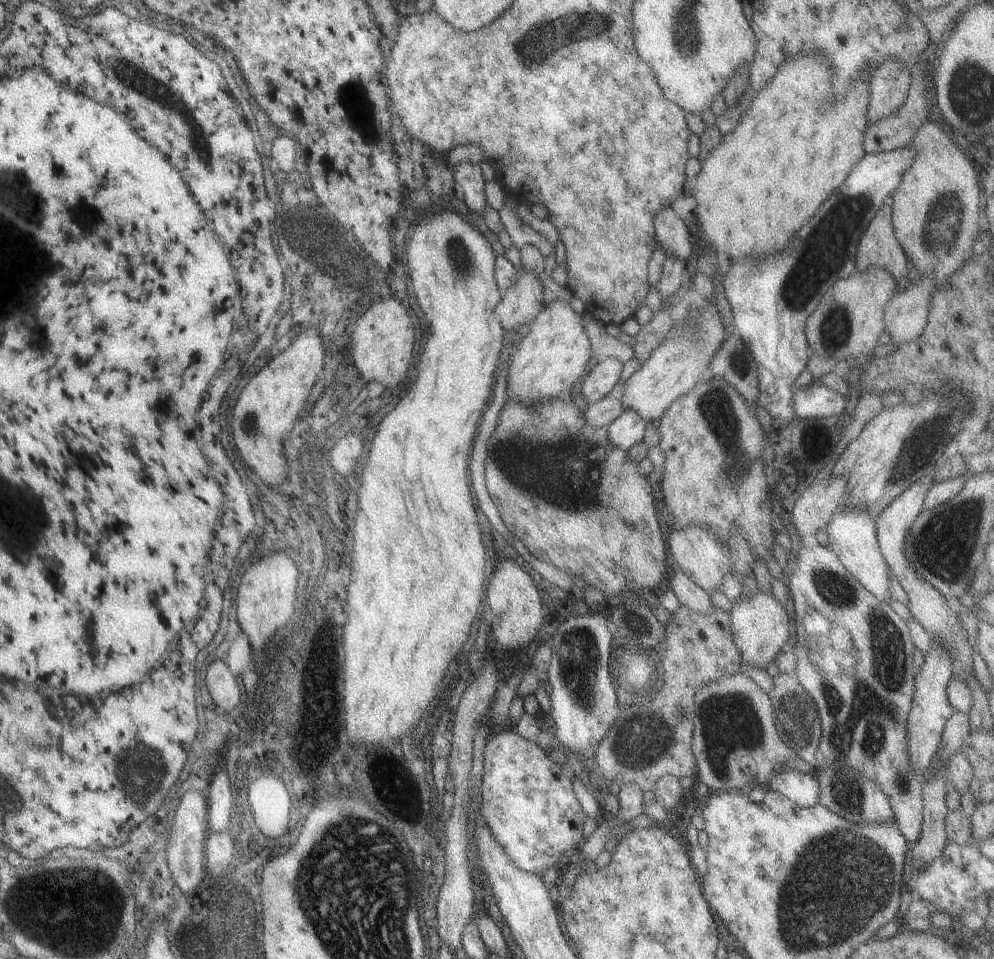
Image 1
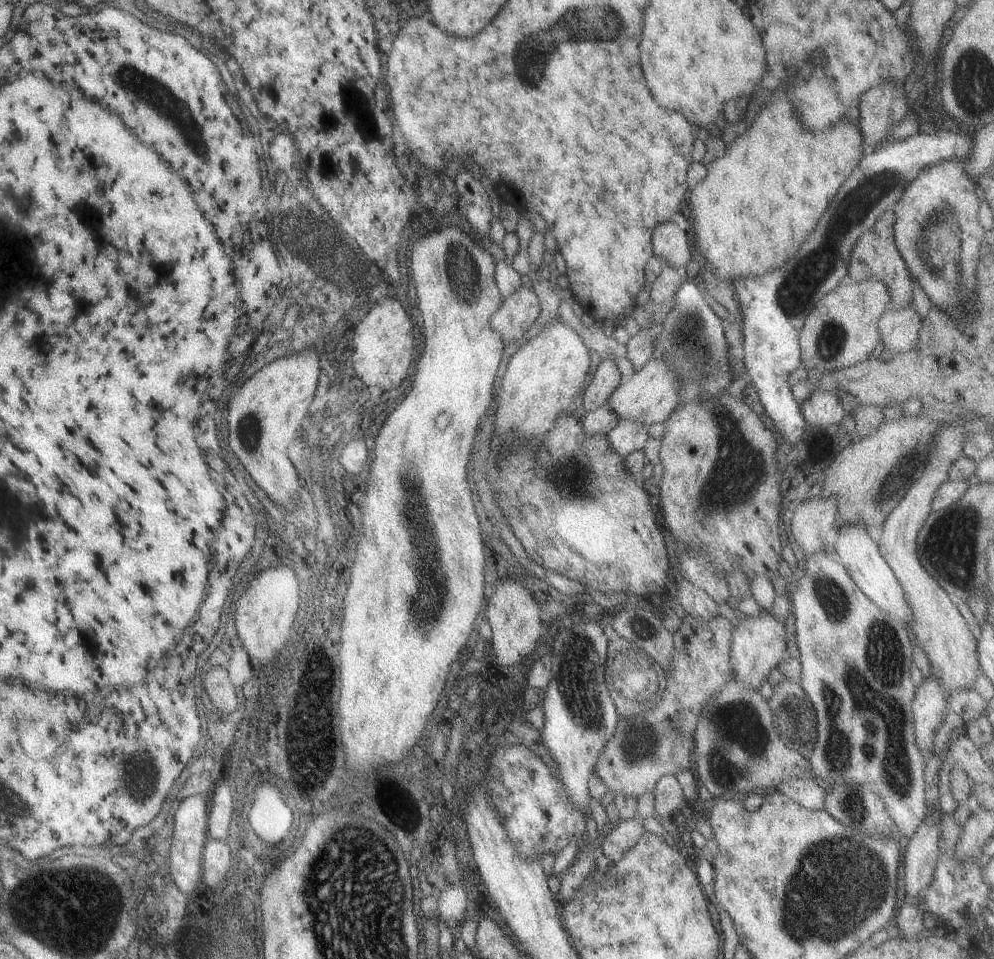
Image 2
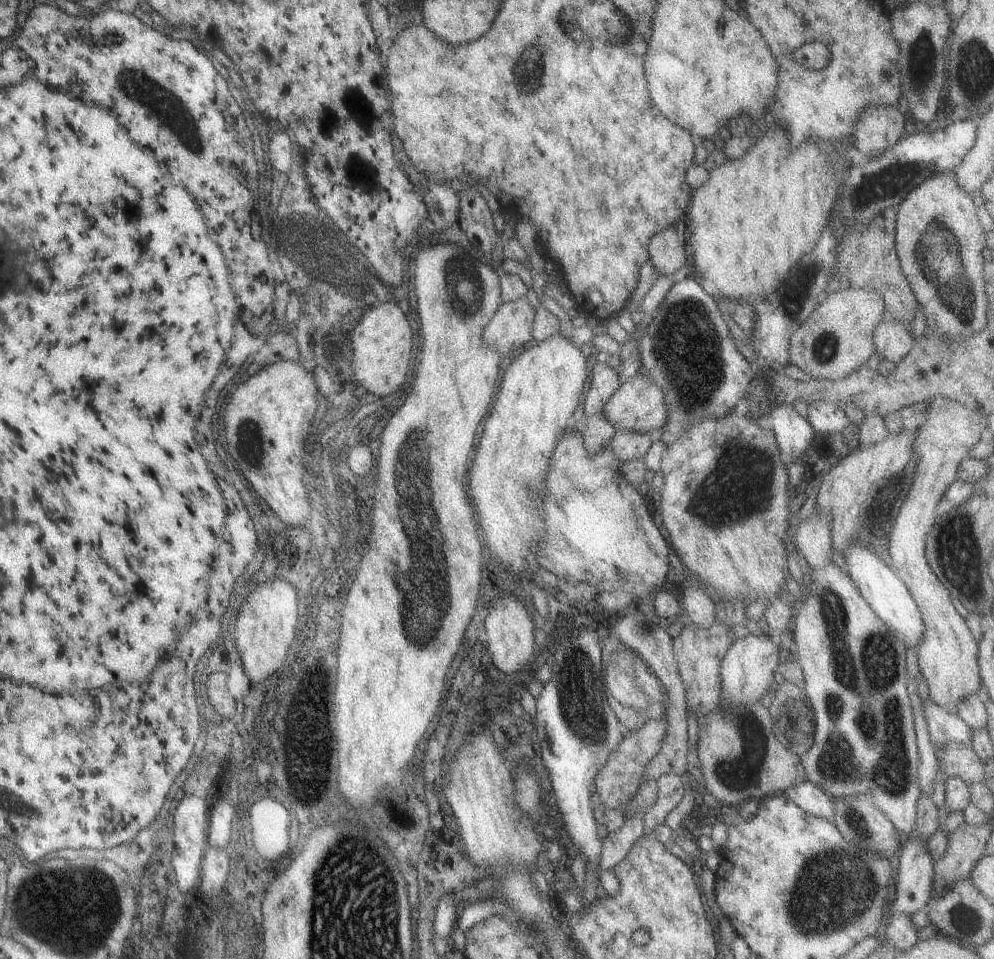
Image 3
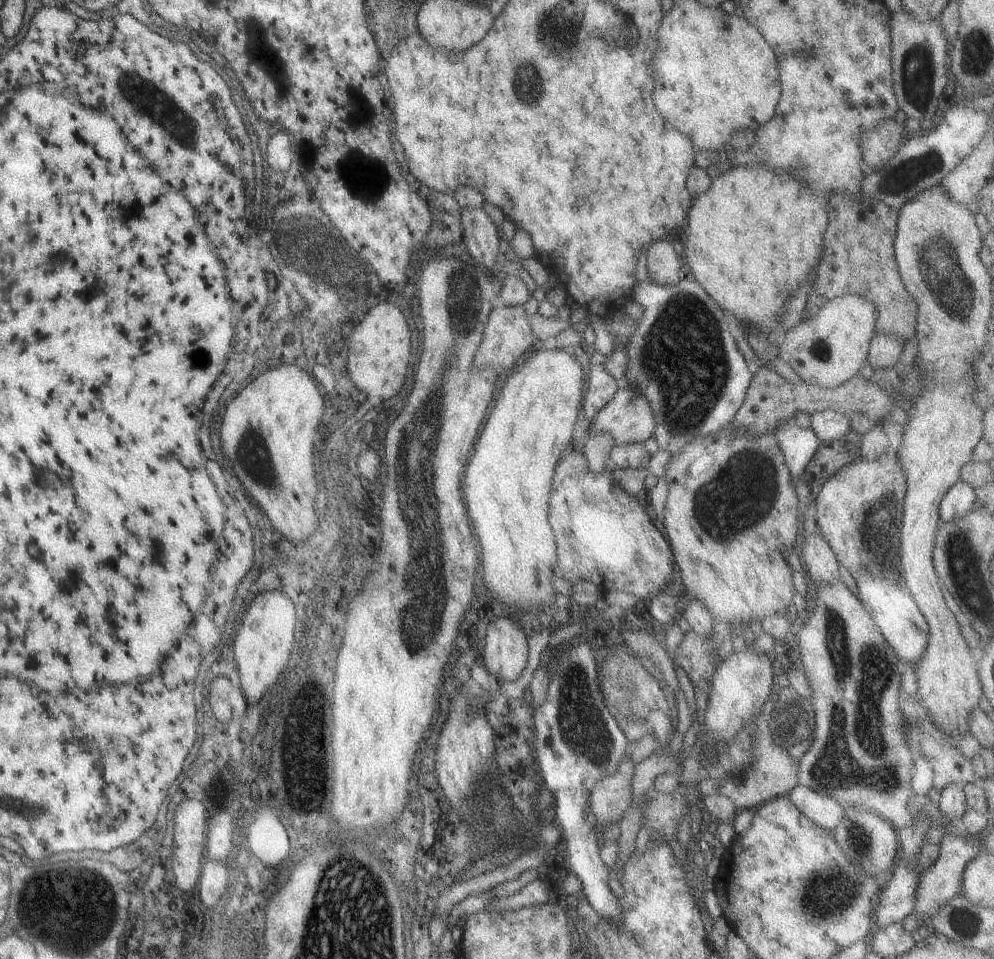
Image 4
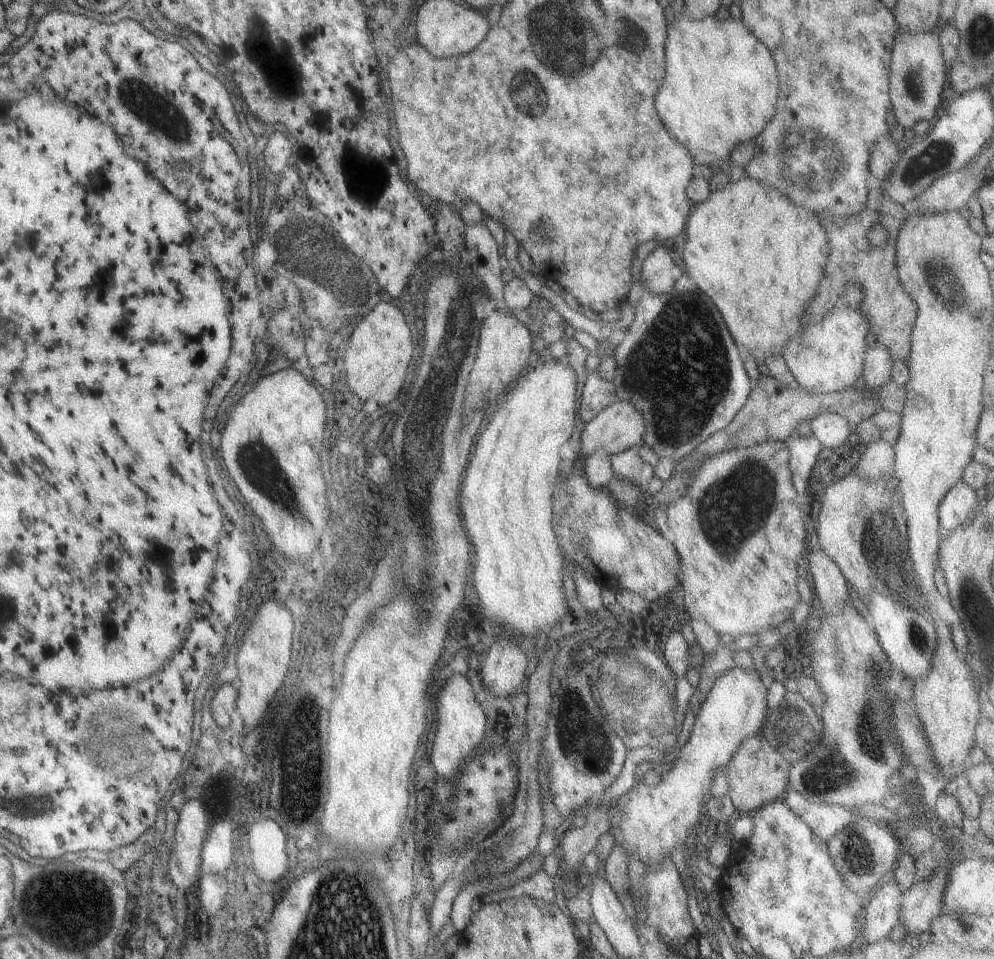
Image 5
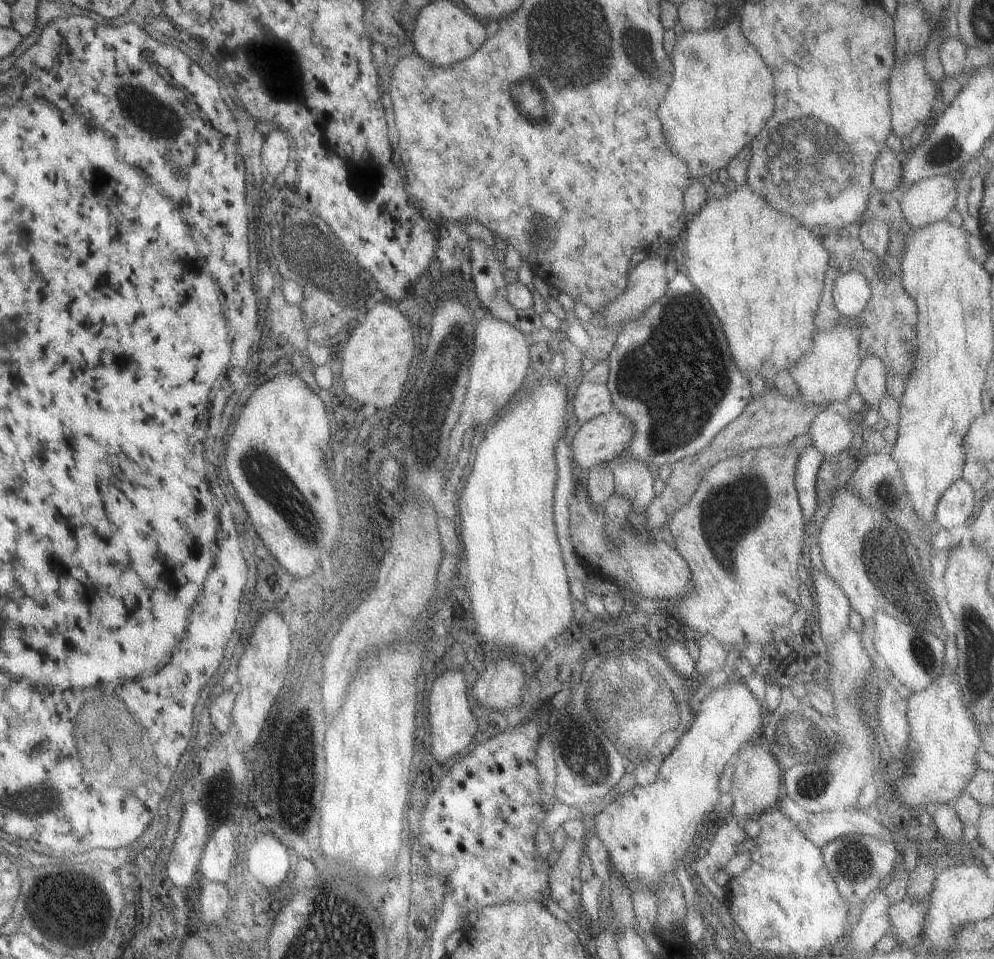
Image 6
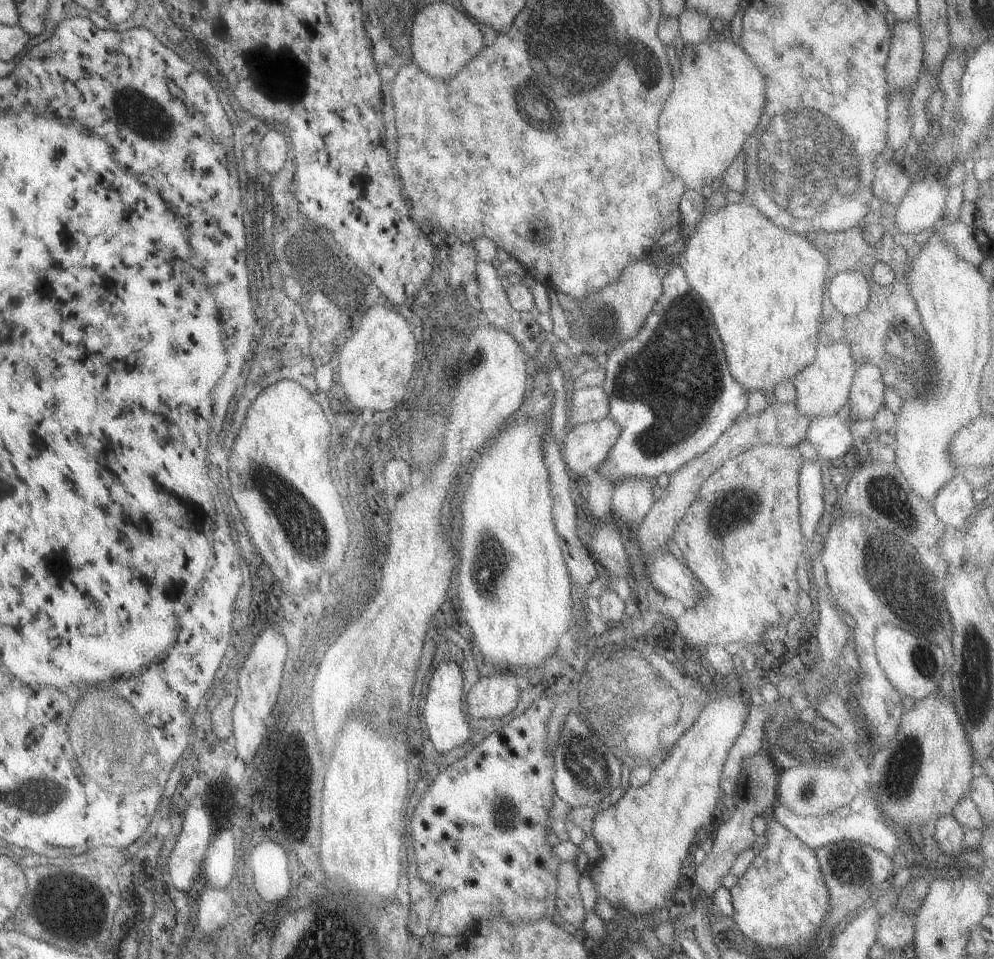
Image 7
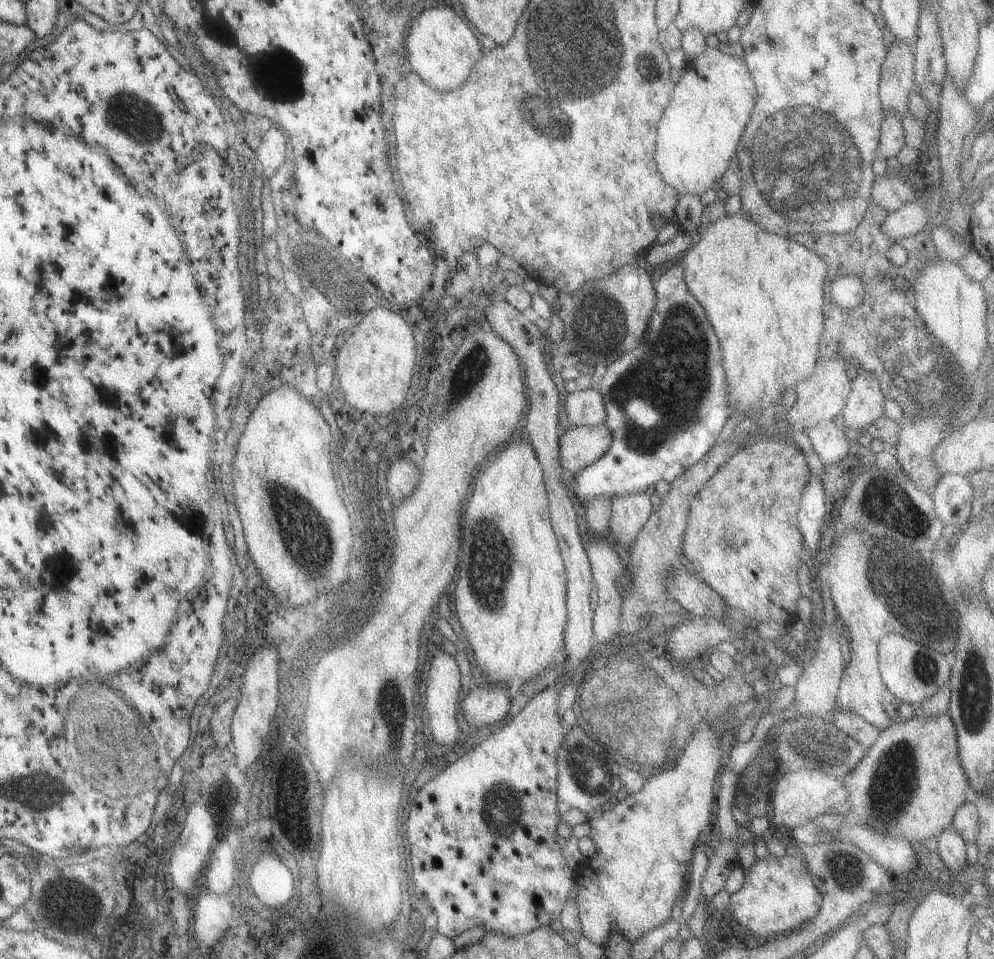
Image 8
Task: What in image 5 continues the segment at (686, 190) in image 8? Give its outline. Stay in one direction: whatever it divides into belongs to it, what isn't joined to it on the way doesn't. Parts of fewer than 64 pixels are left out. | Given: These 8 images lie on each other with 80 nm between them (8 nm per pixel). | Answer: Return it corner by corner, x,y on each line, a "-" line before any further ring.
675,14
672,22
666,25
664,52
665,78
655,96
655,110
673,140
691,154
693,164
709,166
725,160
737,144
756,137
776,112
780,85
772,55
739,19
727,18
719,22
712,15
694,21

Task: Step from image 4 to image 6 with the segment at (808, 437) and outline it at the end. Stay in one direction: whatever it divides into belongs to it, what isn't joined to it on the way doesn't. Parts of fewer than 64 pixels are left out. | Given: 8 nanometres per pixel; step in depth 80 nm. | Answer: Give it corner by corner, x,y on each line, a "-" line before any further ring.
808,447
798,453
794,470
794,487
798,496
798,503
802,512
804,526
809,526
815,512
815,484
816,474
822,454
815,447

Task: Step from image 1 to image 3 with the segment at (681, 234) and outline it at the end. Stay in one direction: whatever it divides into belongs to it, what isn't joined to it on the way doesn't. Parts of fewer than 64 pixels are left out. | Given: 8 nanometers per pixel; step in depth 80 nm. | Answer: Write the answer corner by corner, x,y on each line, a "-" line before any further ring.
676,224
665,228
663,232
657,232
653,240
649,240
647,252
649,256
647,262
657,271
661,277
672,275
685,264
685,242
677,240
676,235
680,227

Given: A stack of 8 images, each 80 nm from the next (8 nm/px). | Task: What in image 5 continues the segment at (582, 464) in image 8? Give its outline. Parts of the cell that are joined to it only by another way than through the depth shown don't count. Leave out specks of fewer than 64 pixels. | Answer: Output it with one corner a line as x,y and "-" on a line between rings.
617,399
582,424
580,453
585,458
596,448
602,448
609,456
617,454
639,443
643,431
641,413

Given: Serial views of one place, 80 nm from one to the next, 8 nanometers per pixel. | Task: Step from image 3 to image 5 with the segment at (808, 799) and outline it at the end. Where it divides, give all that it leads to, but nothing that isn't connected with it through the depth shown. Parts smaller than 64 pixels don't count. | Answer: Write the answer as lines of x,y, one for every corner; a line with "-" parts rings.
785,790
780,799
823,842
827,842
837,832
844,829
845,826
851,826
857,820
851,810
839,808
839,806
811,804
795,791

